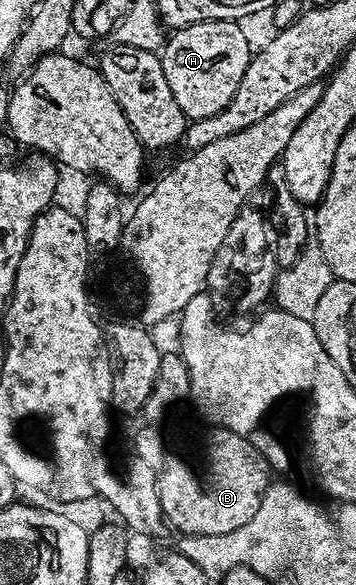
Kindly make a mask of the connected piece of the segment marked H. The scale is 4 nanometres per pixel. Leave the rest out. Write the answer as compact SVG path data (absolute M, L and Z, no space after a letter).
M236 20L203 21L178 28L166 39L159 55L167 86L171 86L171 94L189 122L211 118L233 101L251 59Z

